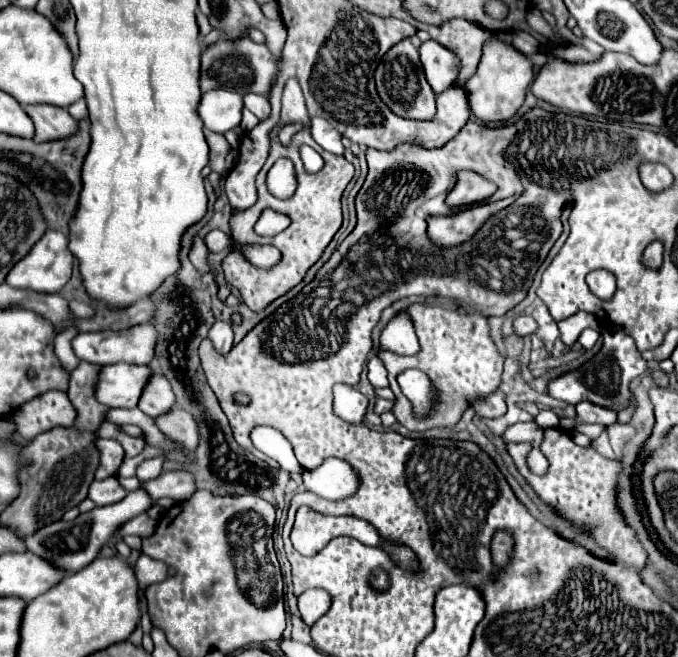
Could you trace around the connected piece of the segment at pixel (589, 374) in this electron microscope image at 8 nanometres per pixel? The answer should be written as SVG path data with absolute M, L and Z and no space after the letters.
M602 332L604 346L602 350L586 362L582 368L568 372L548 384L548 394L564 400L566 404L576 406L578 402L592 402L602 408L610 408L614 412L622 412L630 406L632 402L632 392L630 392L630 382L644 374L648 370L646 360L642 354L636 350L632 338L624 332Z

